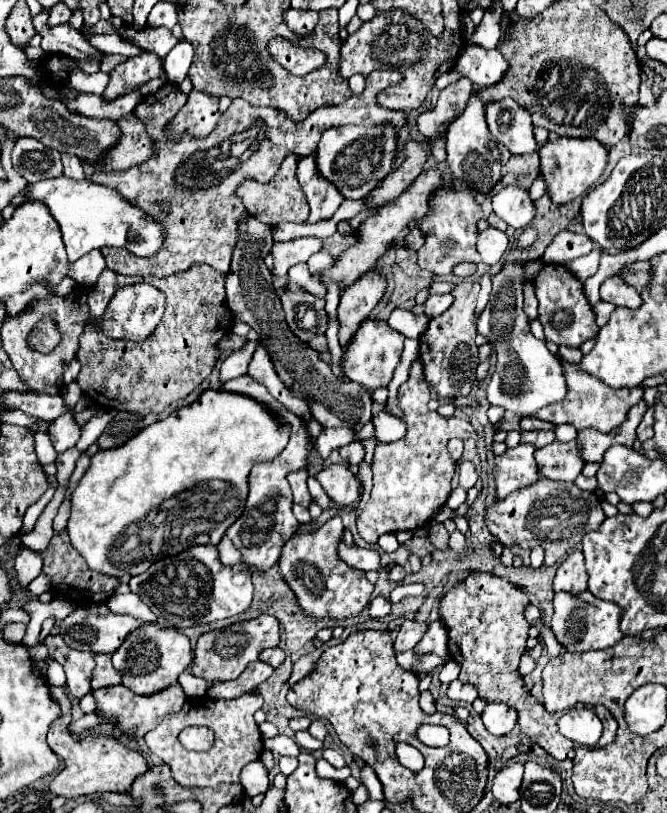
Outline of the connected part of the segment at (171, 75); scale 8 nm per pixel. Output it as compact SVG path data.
M187 40L177 42L177 46L165 56L165 70L167 78L173 84L181 84L187 76L187 70L193 62L193 46Z

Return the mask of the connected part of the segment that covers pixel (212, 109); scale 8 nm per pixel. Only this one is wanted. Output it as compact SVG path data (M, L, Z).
M191 90L187 104L175 116L173 124L169 124L169 136L179 136L181 132L207 136L215 128L219 116L219 98Z

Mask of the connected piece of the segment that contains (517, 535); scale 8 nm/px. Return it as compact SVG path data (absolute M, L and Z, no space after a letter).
M539 478L535 484L531 484L527 488L521 488L517 492L513 492L511 496L495 502L493 506L487 508L487 514L485 514L485 524L487 524L489 532L503 546L515 546L515 544L521 546L521 548L541 546L545 550L545 564L547 566L551 566L557 560L565 558L581 542L581 538L587 532L599 528L603 520L605 520L605 514L603 514L601 502L599 502L599 498L593 492L579 490L573 482L553 482L549 478Z

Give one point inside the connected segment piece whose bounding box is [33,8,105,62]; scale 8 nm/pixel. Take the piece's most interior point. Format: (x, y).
(61, 39)

